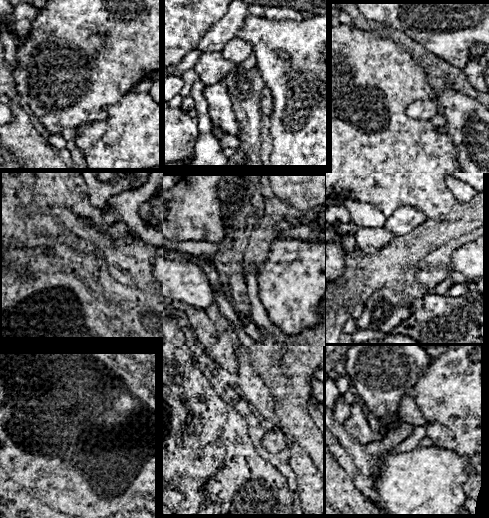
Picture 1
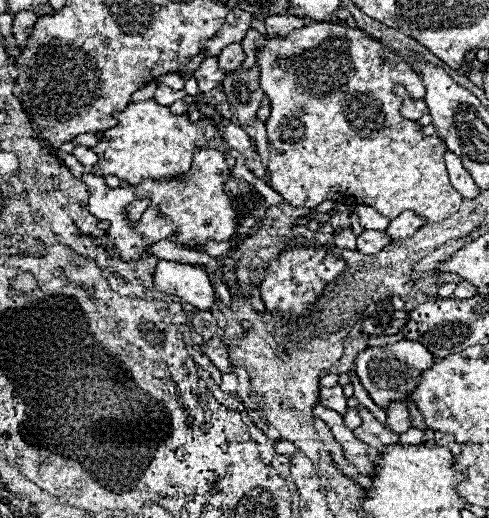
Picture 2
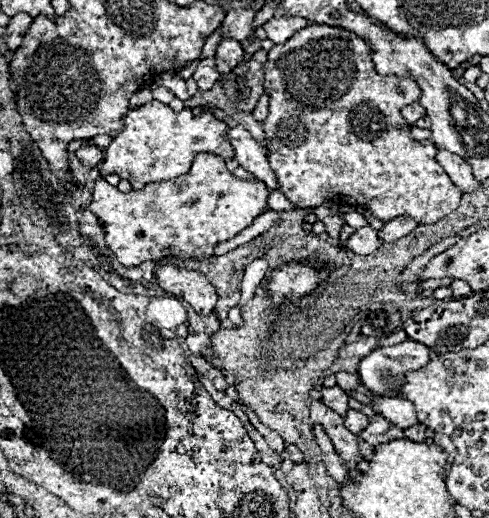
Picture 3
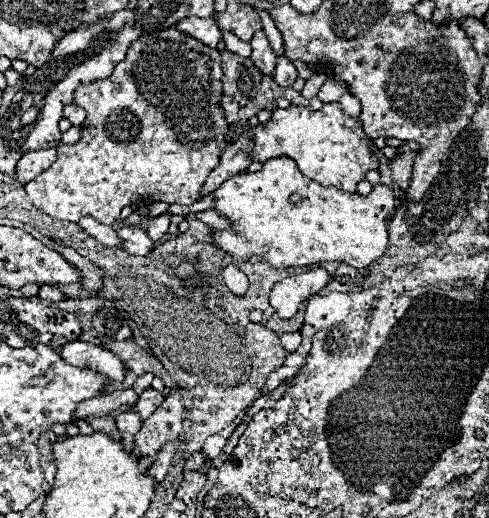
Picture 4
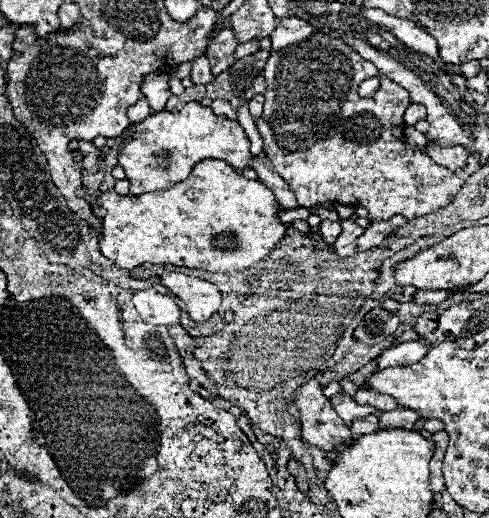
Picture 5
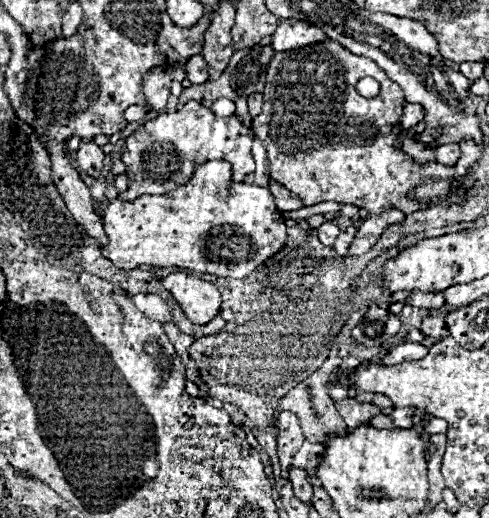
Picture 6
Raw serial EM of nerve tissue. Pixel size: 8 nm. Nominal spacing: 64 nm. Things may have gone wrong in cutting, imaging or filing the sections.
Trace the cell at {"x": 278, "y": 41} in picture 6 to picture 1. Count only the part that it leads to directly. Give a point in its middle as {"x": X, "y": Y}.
{"x": 280, "y": 14}

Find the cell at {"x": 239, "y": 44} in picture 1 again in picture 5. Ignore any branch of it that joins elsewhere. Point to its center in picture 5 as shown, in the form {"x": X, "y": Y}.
{"x": 221, "y": 51}

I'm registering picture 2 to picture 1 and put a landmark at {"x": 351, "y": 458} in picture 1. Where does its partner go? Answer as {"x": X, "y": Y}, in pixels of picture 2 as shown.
{"x": 360, "y": 463}

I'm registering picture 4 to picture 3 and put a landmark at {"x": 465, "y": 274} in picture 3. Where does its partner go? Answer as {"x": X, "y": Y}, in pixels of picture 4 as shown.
{"x": 23, "y": 274}

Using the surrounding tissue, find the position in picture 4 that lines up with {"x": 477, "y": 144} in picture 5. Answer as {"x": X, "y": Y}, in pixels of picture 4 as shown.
{"x": 11, "y": 144}

